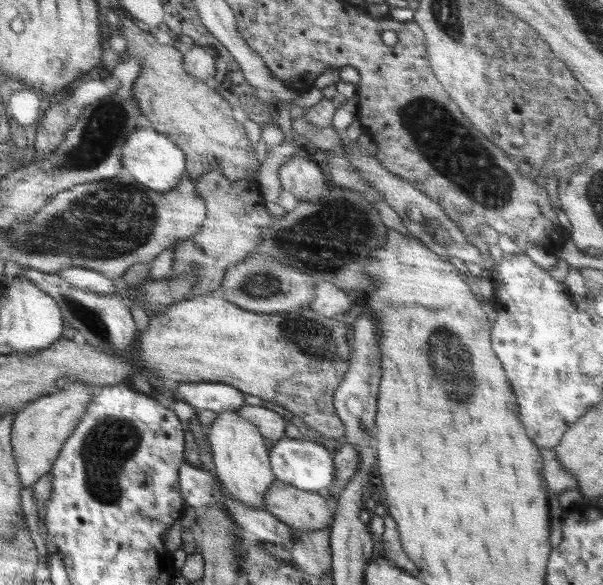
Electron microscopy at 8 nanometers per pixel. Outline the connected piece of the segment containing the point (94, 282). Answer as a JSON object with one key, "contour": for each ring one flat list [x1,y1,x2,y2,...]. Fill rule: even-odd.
{"contour":[[83,267,59,269,56,276,64,278,65,281,68,281,75,287,99,295,113,294,115,290,115,279,107,278,99,272]]}

